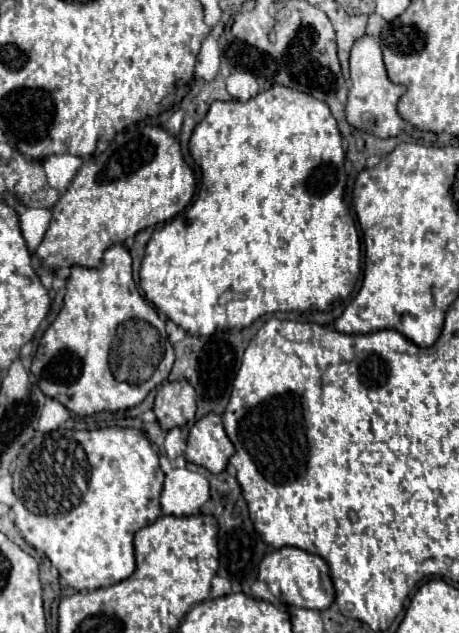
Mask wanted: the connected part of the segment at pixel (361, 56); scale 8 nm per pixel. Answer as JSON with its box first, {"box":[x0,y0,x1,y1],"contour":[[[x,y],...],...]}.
{"box":[346,36,406,138],"contour":[[[372,36],[360,38],[352,46],[350,52],[350,78],[352,78],[352,88],[348,92],[348,104],[346,104],[346,120],[368,134],[374,134],[378,138],[392,138],[402,132],[406,132],[406,122],[400,118],[396,104],[400,96],[404,94],[404,86],[394,84],[386,76],[386,68],[382,62],[382,50],[380,50],[380,40]]]}

